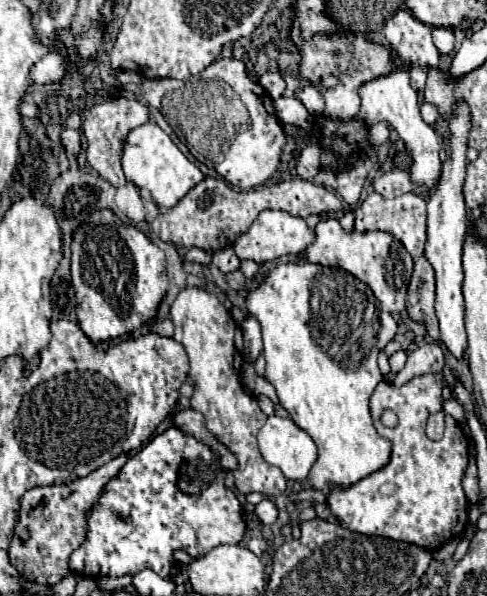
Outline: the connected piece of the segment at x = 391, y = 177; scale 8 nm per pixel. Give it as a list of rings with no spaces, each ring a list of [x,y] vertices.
[[[392,169],[388,173],[378,175],[374,179],[372,187],[374,187],[376,193],[380,193],[386,199],[392,199],[392,197],[398,197],[398,195],[404,195],[404,193],[410,193],[410,191],[418,189],[418,185],[414,185],[408,179],[408,173],[404,173],[400,169]]]

